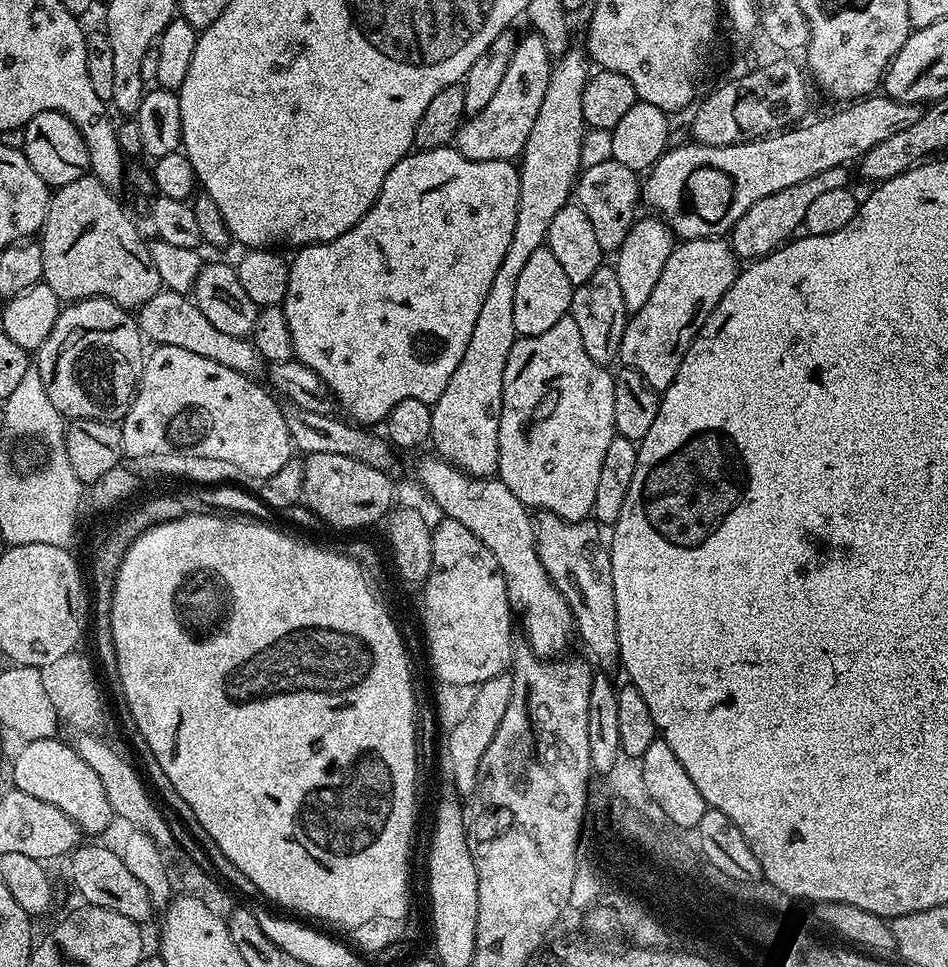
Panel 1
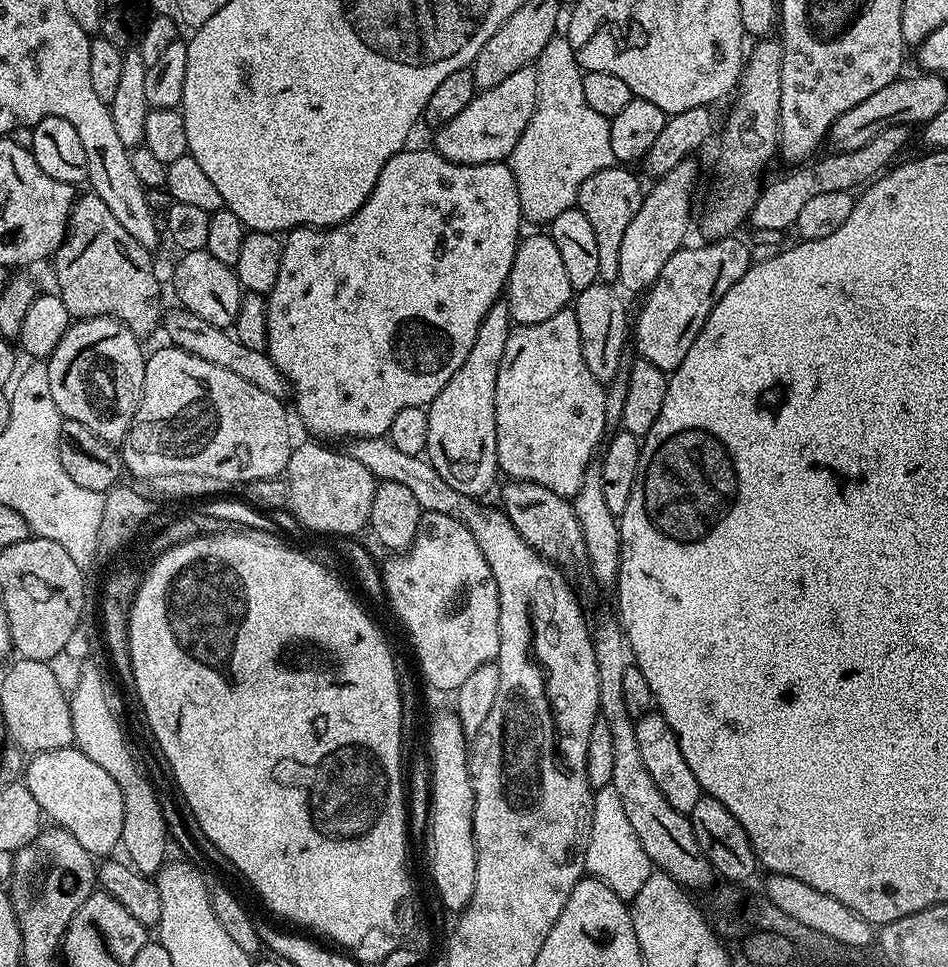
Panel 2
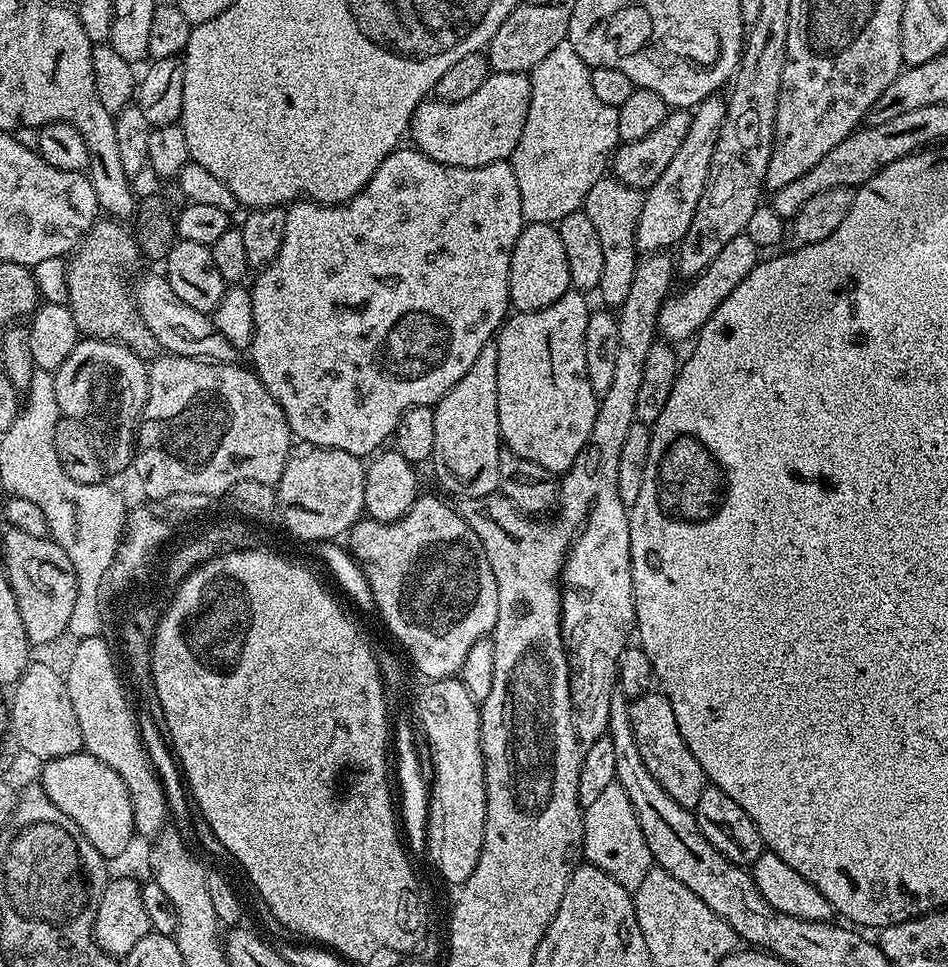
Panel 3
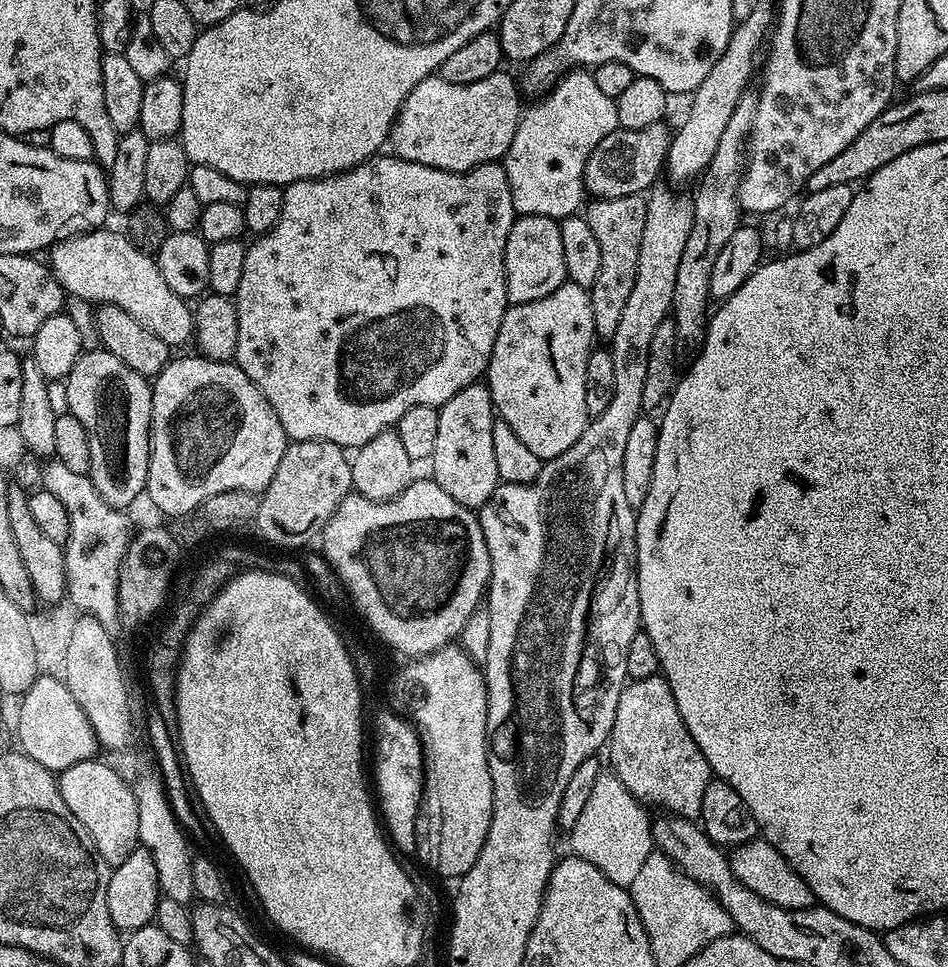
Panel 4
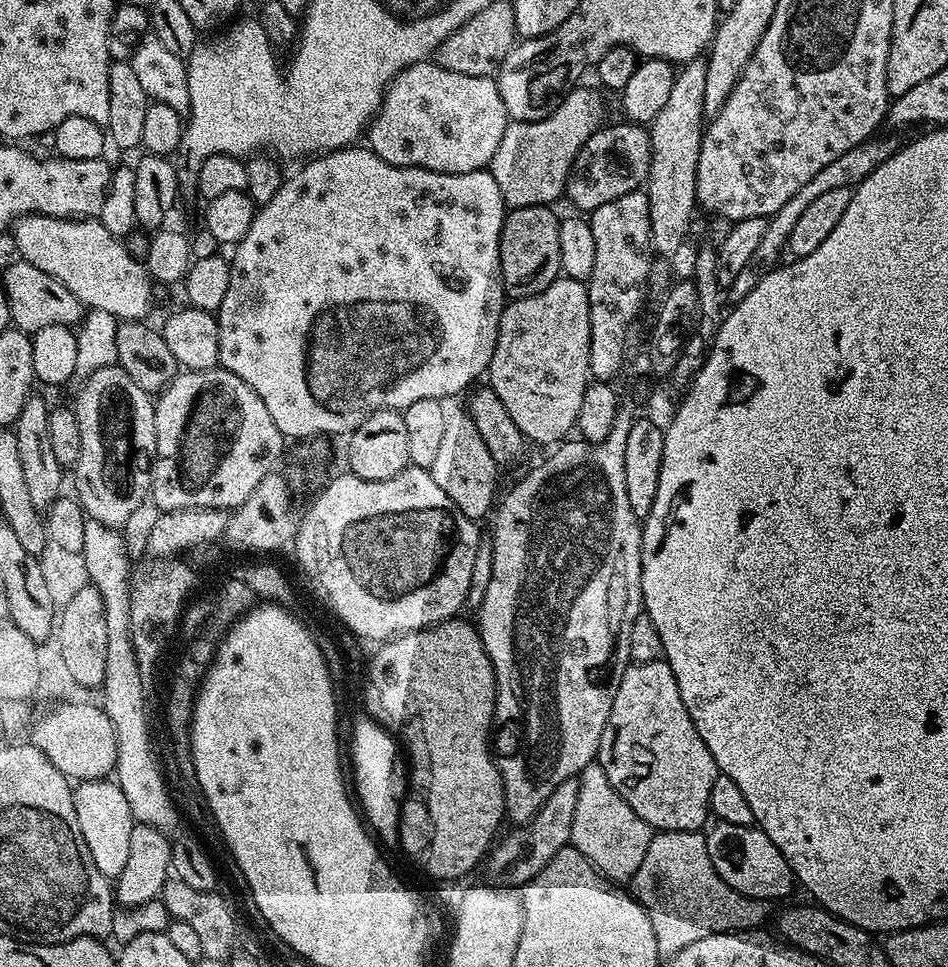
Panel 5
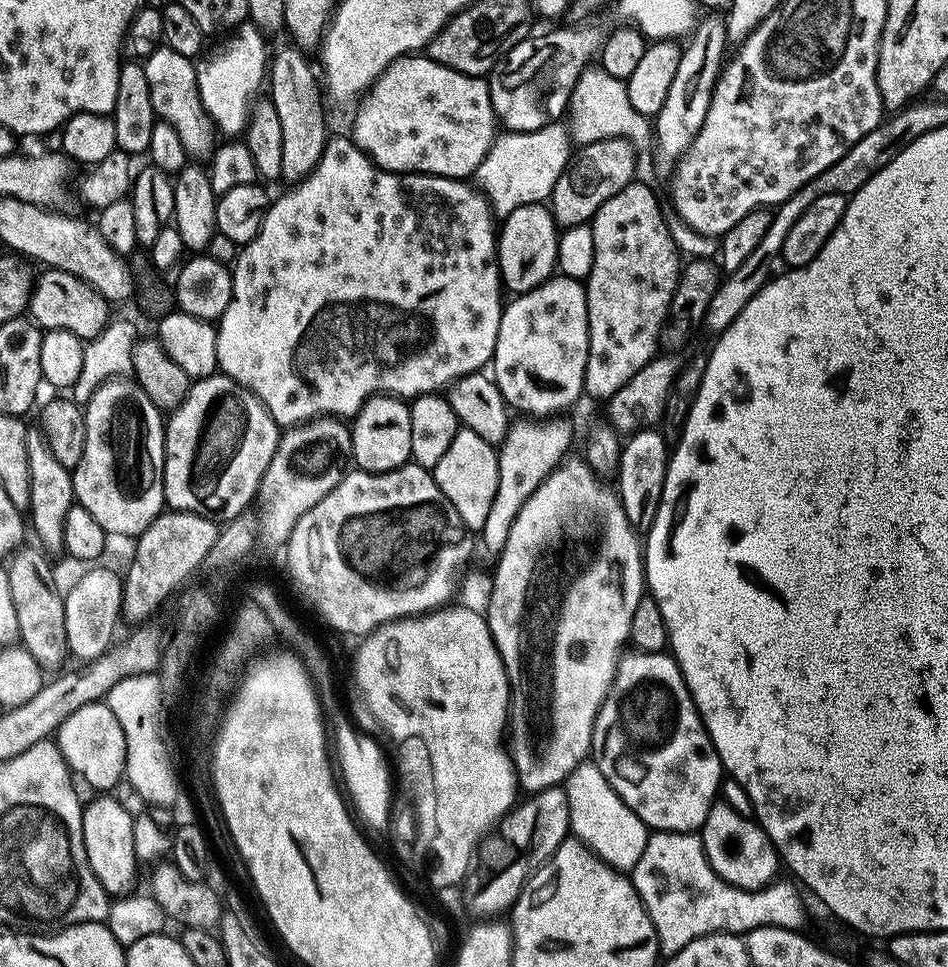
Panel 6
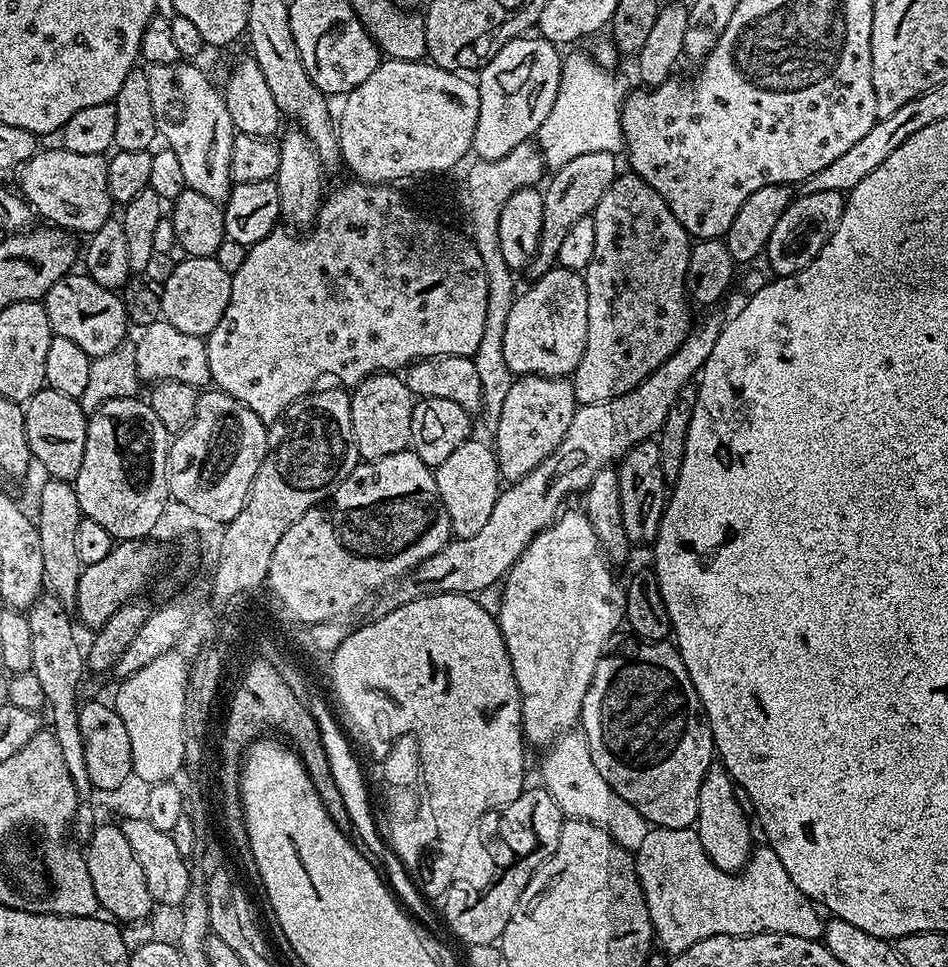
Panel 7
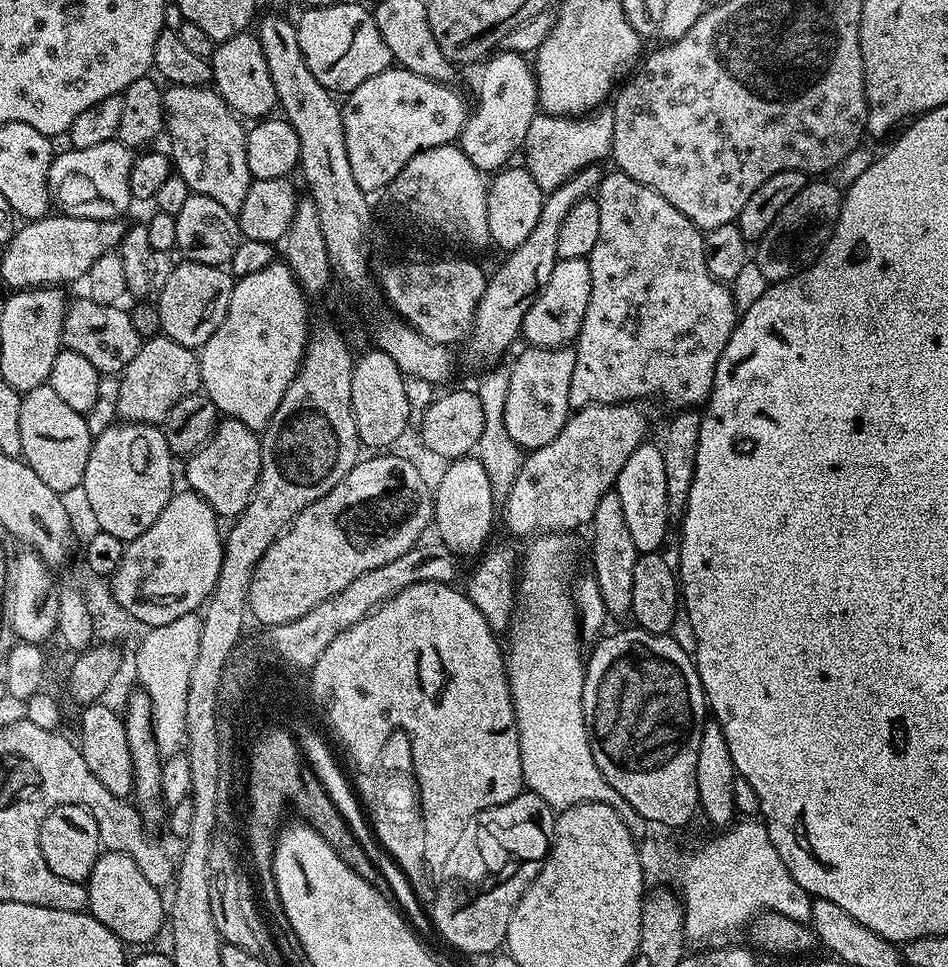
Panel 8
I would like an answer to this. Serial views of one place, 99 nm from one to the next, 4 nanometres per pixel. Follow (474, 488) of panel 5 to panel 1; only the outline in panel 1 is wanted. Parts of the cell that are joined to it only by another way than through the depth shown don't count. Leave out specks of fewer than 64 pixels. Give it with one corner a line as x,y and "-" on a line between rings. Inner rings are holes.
569,47
563,56
552,65
550,82
546,86
546,98
542,98
542,110
534,118
534,130
526,138
526,146
518,157
520,193
518,214
514,218
514,238
494,283
482,302
478,322
474,322
474,334
458,370
450,374
446,390
432,405
432,439
435,455
447,464
453,464
468,476
492,478
497,475
498,426
502,414
502,374
506,370
506,358
510,358
510,346
517,340
514,330
514,290
518,278
530,254
545,247
550,222
558,210
573,199
576,181
582,171
580,159
586,125
582,114
582,90
590,75
590,61
583,47

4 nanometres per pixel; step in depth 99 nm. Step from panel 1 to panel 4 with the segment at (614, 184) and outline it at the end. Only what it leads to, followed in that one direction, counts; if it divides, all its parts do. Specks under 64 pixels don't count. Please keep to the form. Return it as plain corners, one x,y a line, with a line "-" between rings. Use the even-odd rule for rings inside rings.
639,195
613,200
593,199
591,203
587,205
588,212
586,208
586,219
590,230
594,230
594,238
598,241
602,254
598,278
590,289
594,326
597,337
611,338
614,330
618,330
618,318
622,318
626,298
630,298
630,290
634,290
634,274
638,270
638,246
642,246
642,226
646,226
648,202
643,195

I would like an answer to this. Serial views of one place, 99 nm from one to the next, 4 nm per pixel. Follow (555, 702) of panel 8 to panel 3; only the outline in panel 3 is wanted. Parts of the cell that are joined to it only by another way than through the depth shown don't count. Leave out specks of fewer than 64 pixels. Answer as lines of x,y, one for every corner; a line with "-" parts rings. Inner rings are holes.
618,783
606,786
594,803
583,809
583,813
583,859
614,878
614,882
623,888
635,890
654,866
654,861
650,846
646,846
644,841
642,826
638,826
638,814
634,814
634,806
630,806
630,794
626,794
626,790
622,790

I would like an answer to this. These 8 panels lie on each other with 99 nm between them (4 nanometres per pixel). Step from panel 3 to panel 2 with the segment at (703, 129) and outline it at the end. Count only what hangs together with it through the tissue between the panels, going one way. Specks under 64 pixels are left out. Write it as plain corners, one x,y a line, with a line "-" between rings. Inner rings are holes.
689,158
678,162
678,166
670,170
670,174
659,177
653,183
656,185
645,191
642,206
638,214
634,214
630,227
626,229
626,235
622,237
616,280
625,293
643,293
651,288
658,274
662,274
662,266
670,262
670,258
679,248
685,247
688,223
692,220
692,191
696,188
696,175
700,172
694,161
695,159

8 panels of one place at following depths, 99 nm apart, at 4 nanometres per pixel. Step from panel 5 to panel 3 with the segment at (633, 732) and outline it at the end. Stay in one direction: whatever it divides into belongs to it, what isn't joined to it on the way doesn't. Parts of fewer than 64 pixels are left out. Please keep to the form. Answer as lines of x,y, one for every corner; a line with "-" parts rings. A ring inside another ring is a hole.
649,690
631,701
628,713
638,744
638,754
642,756
646,770
650,770
658,786
662,786
662,790
666,790
666,794
670,794
678,806
695,810
702,790
709,787
708,775
702,766
698,766
698,758
690,754
690,746
686,746
686,738
682,738
682,730
678,730
678,722
674,719
674,710
668,697
659,691

